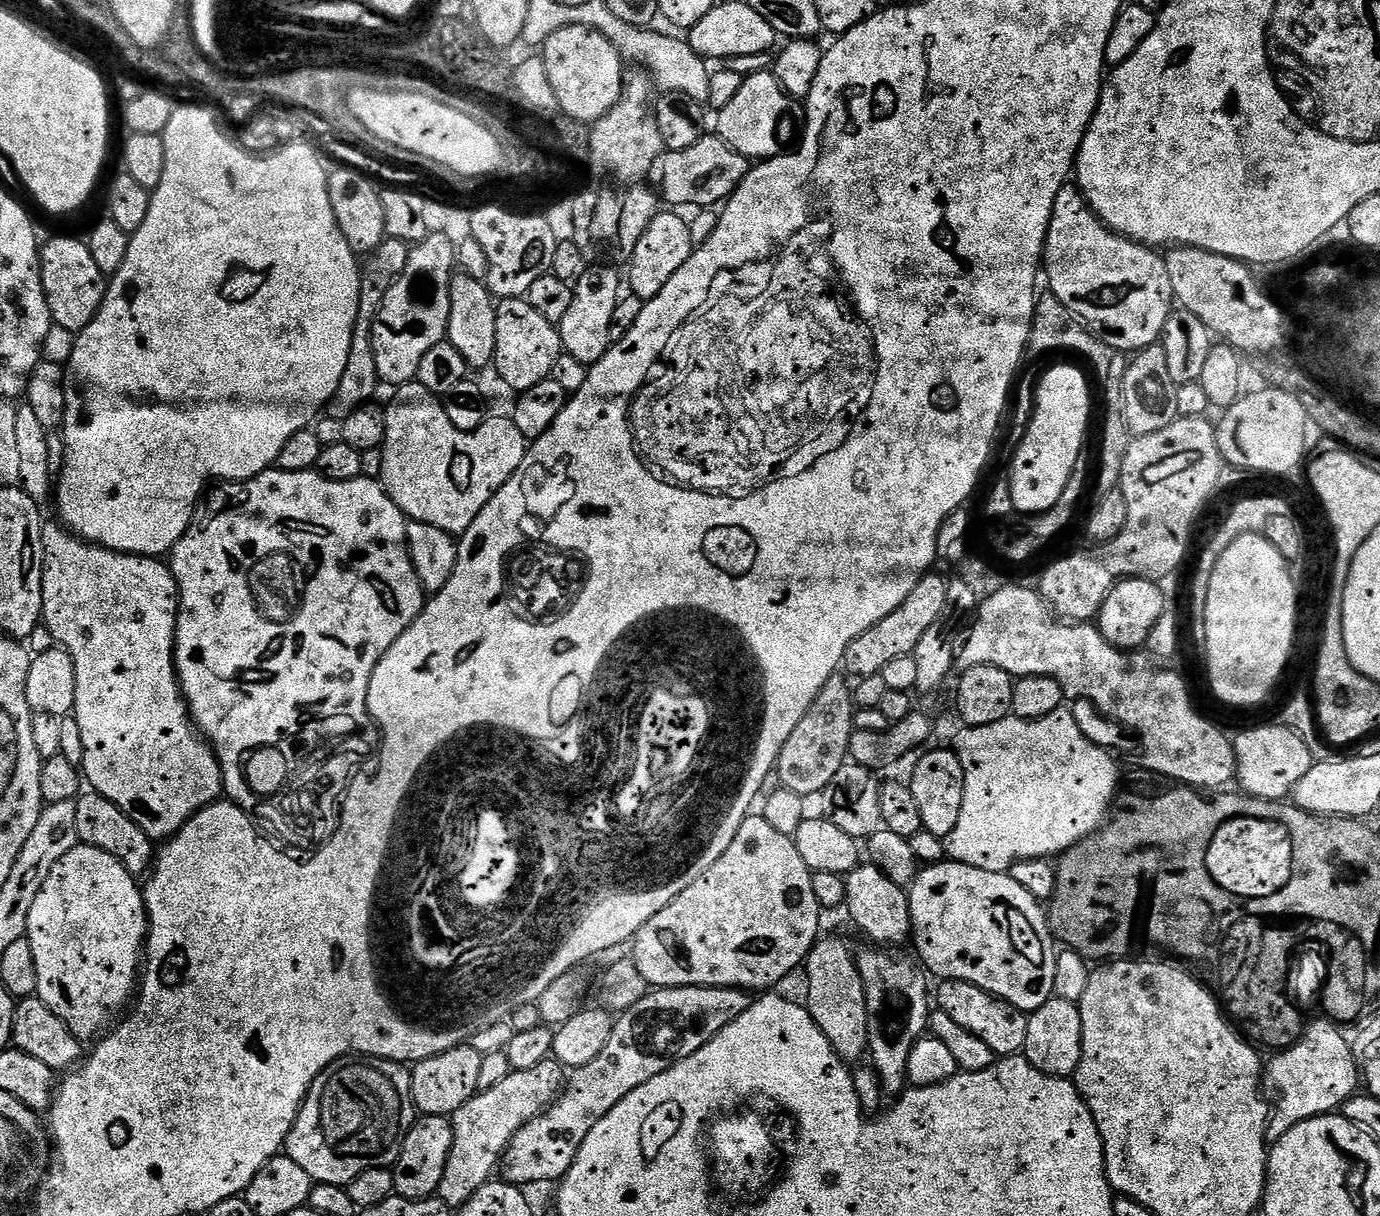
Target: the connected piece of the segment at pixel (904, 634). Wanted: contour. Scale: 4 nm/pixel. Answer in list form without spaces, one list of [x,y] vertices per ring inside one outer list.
[[[939,574],[923,576],[918,582],[918,586],[914,586],[914,590],[910,590],[906,602],[902,602],[902,606],[898,606],[898,610],[894,610],[889,616],[882,618],[882,622],[878,622],[873,628],[866,630],[858,638],[854,638],[854,642],[850,642],[850,646],[846,646],[843,671],[849,677],[853,676],[852,678],[859,681],[862,678],[879,676],[882,670],[886,670],[886,665],[893,658],[912,655],[916,651],[918,642],[922,642],[922,637],[926,635],[926,630],[930,630],[930,626],[937,624],[947,613],[948,585],[949,581]]]

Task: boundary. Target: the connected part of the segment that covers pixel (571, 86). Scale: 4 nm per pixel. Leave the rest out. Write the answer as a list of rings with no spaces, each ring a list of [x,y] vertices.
[[[582,26],[558,30],[554,38],[542,45],[542,55],[546,62],[546,74],[550,74],[550,86],[554,86],[556,108],[564,111],[570,119],[581,120],[581,125],[591,126],[612,109],[614,102],[618,102],[626,64],[601,32]]]

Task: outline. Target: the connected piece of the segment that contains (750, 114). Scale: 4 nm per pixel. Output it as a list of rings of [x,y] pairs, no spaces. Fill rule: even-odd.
[[[769,70],[759,72],[758,74],[750,74],[744,77],[741,88],[733,100],[726,105],[725,108],[719,109],[716,120],[715,135],[725,140],[738,154],[745,156],[750,162],[763,162],[765,160],[773,160],[775,156],[785,155],[786,149],[789,147],[788,139],[792,135],[797,135],[798,129],[801,127],[802,120],[792,113],[794,101],[789,96],[788,91],[778,82],[775,71]]]

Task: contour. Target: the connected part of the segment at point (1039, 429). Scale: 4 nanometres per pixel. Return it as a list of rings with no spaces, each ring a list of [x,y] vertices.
[[[1072,364],[1054,365],[1036,388],[1036,409],[1012,460],[1010,487],[1019,512],[1034,516],[1050,510],[1062,498],[1062,490],[1066,490],[1066,482],[1070,482],[1074,466],[1082,458],[1080,451],[1088,436],[1091,416],[1092,392],[1083,370]]]

